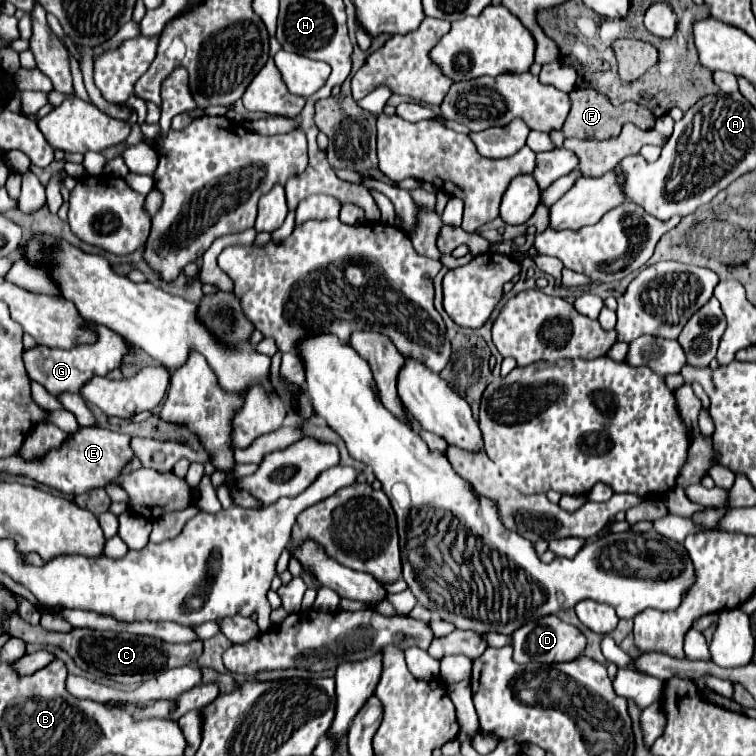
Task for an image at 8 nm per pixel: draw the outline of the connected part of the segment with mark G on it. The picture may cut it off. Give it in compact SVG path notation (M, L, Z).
M95 324L95 330L99 330L99 340L91 346L77 346L71 350L57 350L57 348L45 348L37 346L23 352L25 370L31 380L39 382L49 394L59 396L63 392L81 392L81 388L93 378L93 376L105 376L107 372L119 368L123 356L127 354L127 342L109 330L107 326Z

